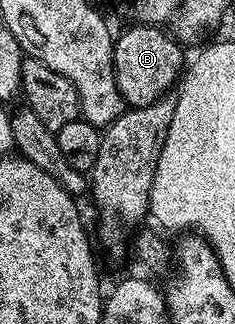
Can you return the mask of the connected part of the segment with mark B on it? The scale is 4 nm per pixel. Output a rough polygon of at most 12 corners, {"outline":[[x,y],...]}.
{"outline":[[135,23],[114,38],[120,95],[136,109],[184,72],[180,42]]}

